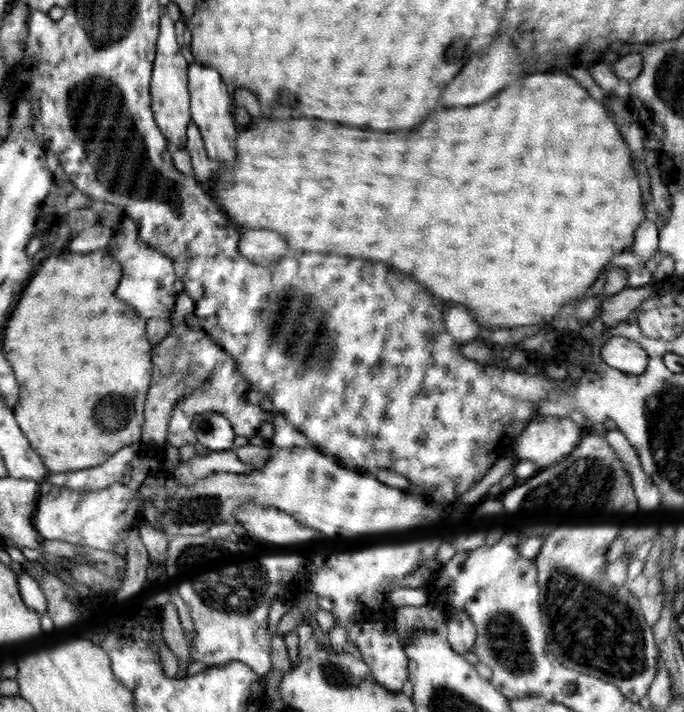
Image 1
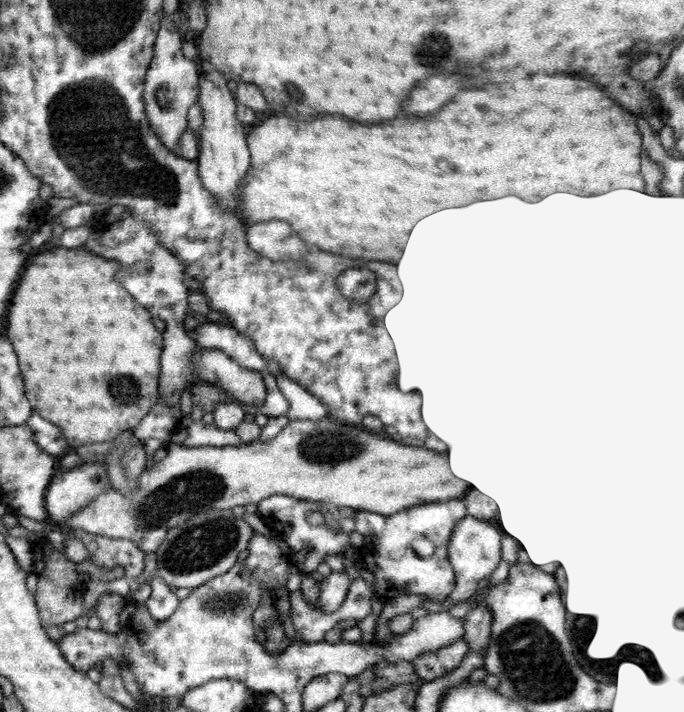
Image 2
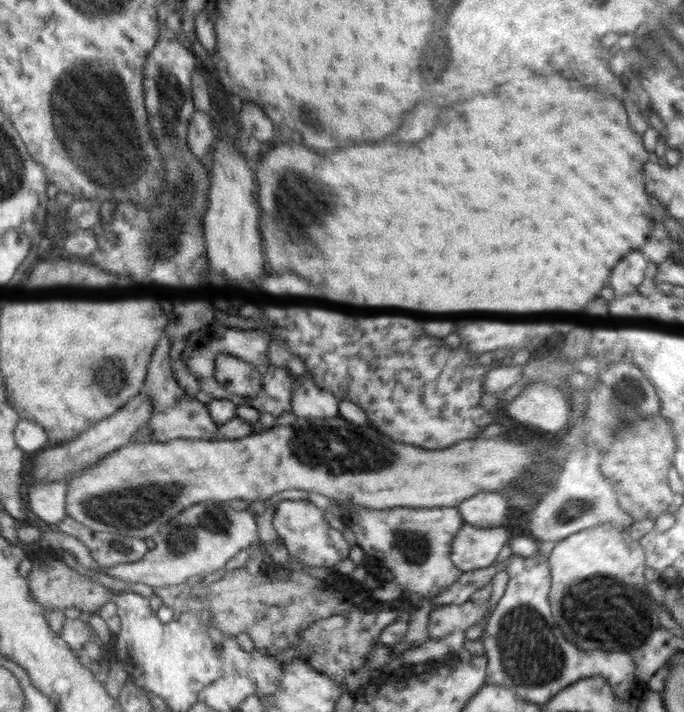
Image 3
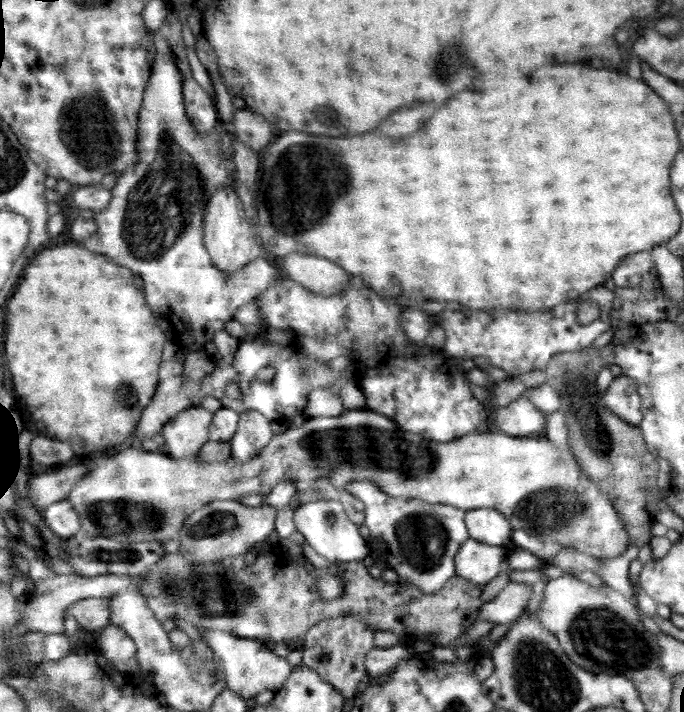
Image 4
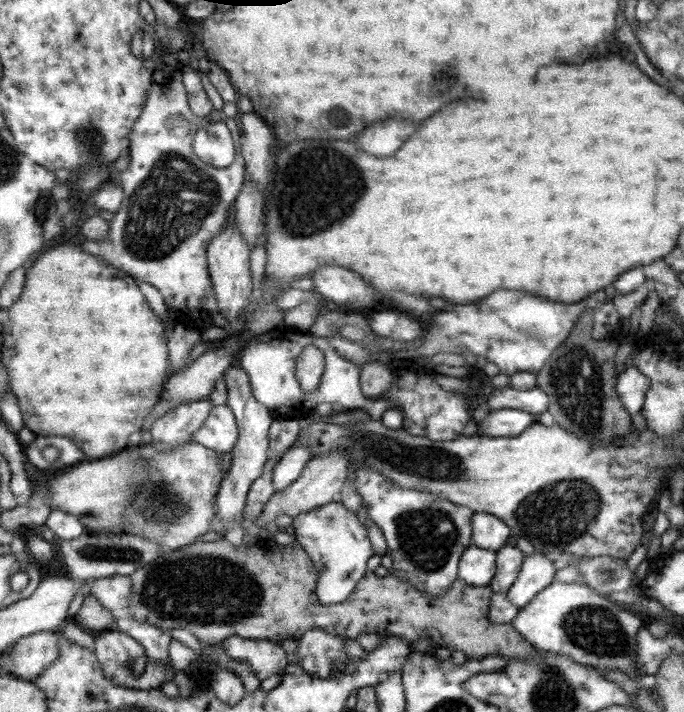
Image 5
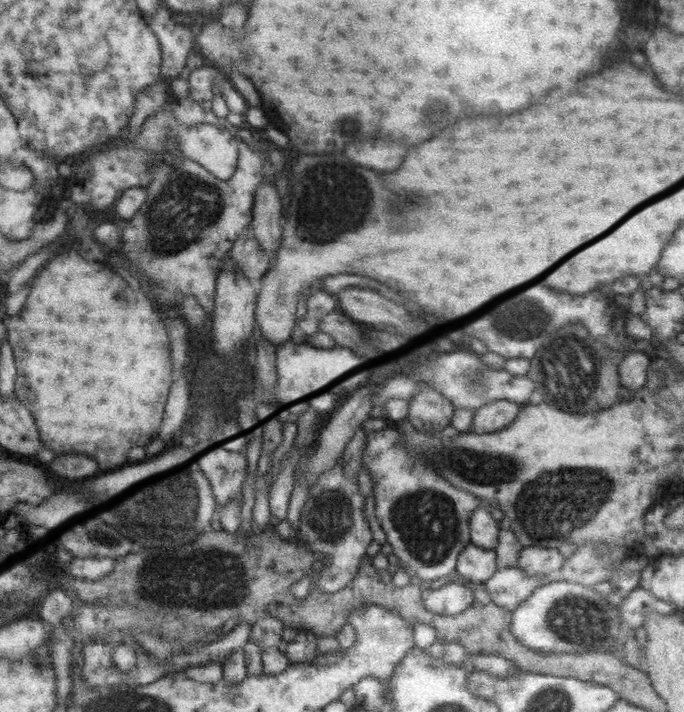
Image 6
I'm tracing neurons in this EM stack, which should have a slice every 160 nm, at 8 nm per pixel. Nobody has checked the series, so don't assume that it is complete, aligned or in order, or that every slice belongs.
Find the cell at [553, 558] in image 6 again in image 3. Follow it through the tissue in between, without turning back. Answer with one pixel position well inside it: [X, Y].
[443, 621]

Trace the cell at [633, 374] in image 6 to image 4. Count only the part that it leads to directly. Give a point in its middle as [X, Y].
[620, 397]

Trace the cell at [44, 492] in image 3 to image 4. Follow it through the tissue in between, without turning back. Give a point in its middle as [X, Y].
[61, 518]

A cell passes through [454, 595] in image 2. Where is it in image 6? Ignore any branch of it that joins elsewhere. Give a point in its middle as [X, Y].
[475, 564]

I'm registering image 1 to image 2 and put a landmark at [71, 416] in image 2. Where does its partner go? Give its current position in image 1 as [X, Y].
[58, 443]

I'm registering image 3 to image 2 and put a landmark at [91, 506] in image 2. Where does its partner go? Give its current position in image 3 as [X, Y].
[71, 501]

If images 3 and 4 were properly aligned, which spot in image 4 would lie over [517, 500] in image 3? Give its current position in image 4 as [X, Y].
[514, 513]

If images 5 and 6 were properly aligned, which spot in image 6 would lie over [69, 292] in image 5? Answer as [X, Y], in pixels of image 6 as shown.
[74, 300]

